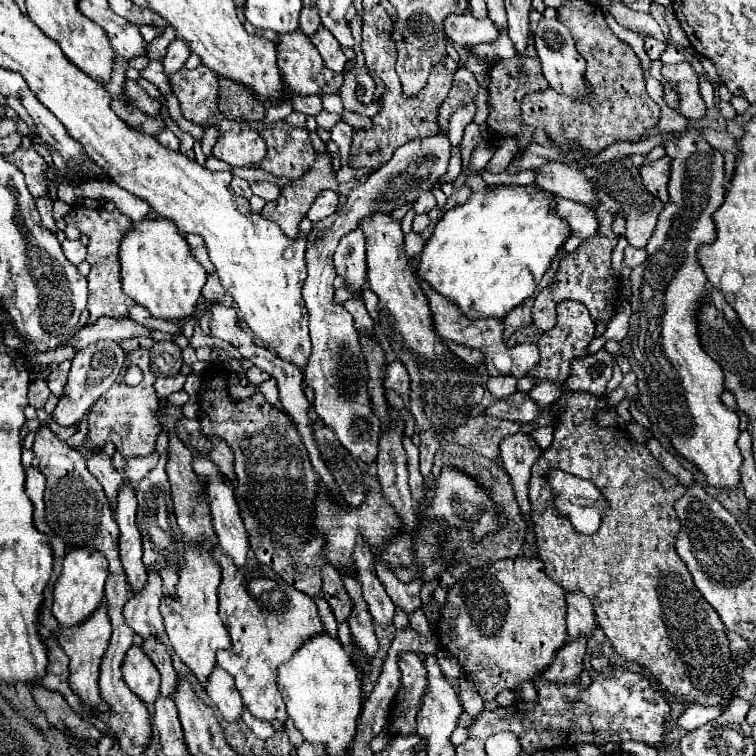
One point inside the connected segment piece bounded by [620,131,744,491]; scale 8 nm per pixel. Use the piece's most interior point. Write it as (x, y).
(679, 383)

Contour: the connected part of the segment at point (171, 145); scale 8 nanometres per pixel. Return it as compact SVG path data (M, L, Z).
M166 129L166 131L162 131L160 135L158 135L158 141L164 145L164 147L168 147L168 149L174 149L174 151L180 151L180 139L170 131L170 129Z

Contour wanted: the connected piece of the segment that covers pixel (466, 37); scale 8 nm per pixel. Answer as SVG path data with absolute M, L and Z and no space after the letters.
M470 13L450 15L446 19L446 35L458 45L466 43L494 43L500 37L500 29L486 17L476 19Z

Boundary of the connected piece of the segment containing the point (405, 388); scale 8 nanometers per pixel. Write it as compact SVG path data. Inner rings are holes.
M394 361L394 363L388 365L384 387L390 389L390 391L396 391L398 395L410 393L410 377L408 377L408 373L406 373L406 369L400 361Z

